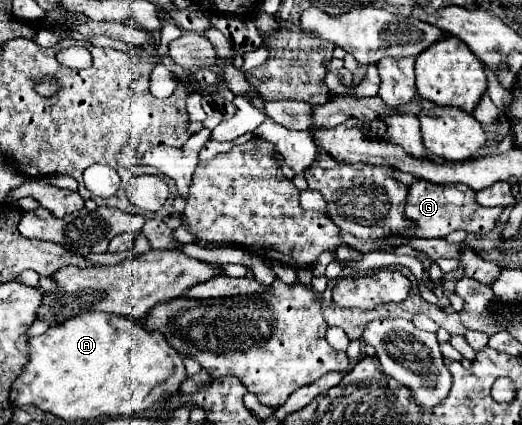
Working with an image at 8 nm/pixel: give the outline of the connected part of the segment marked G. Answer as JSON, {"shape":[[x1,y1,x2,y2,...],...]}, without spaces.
{"shape":[[416,181,410,185,410,193,408,193,408,203,404,209,404,217,408,217,408,221,414,223,414,231,402,231,402,233,394,233,382,241,374,241,380,245,388,245,392,249,402,247,406,243,406,237,422,237,422,239,430,239,430,237,446,237,450,231,462,229,466,233,488,233,496,227,496,221,502,215,502,207,494,207,494,209,484,209,482,205,476,203,476,191,470,189,464,183,456,183,456,185,428,185,428,181]]}

